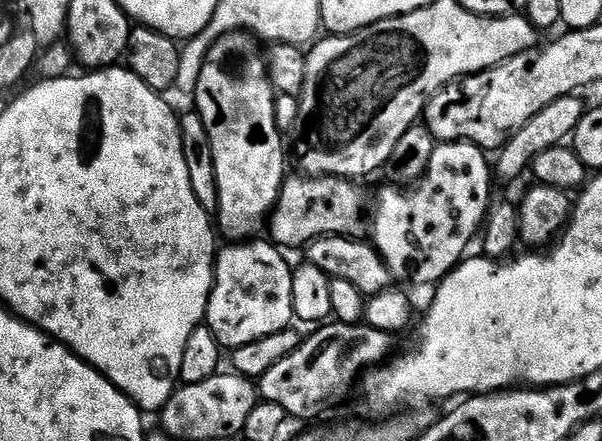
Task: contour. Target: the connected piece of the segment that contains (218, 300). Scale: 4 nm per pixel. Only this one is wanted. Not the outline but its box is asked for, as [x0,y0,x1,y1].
[204,239,294,351]

